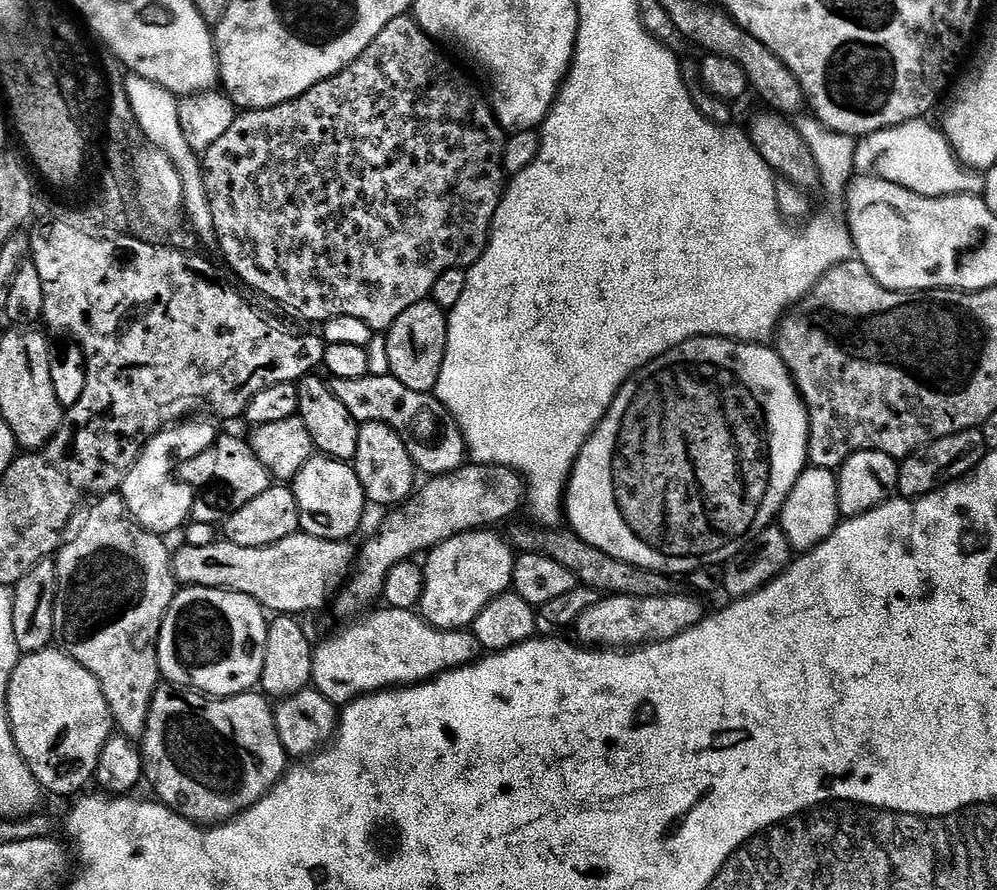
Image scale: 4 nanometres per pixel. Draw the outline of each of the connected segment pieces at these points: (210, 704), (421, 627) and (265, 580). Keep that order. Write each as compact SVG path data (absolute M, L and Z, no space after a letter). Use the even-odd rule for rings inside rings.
M167 687L156 689L142 737L146 780L156 787L155 795L169 806L179 806L204 826L227 822L267 796L290 767L290 757L278 734L276 713L269 697L253 690L237 696L209 698Z
M381 608L381 612L373 611L359 622L349 623L352 625L345 632L330 637L321 648L319 645L313 651L312 684L322 695L330 698L333 704L343 706L361 694L383 692L386 688L423 684L426 680L441 676L443 672L449 672L451 668L460 668L477 659L478 645L471 631L436 628L423 616L407 608Z
M303 530L290 538L282 538L282 542L274 542L274 546L234 546L228 539L220 538L202 547L181 545L182 548L173 553L173 565L177 583L185 587L212 587L241 592L256 599L269 613L301 614L300 612L316 612L328 599L328 603L333 599L334 593L345 583L346 577L357 563L358 548L354 545L355 543L346 540L311 536Z

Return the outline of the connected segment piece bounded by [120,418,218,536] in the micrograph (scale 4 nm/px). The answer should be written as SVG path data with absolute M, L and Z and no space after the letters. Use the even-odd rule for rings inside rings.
M197 418L179 421L169 428L164 428L140 454L139 462L131 468L120 487L120 494L126 501L130 514L147 531L161 536L183 529L195 511L197 489L182 483L182 476L176 478L176 471L181 469L180 462L190 456L201 459L215 447L218 432L206 422ZM192 512L192 515L190 515Z

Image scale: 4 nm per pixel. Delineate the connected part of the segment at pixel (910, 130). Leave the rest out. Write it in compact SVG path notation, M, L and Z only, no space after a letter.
M911 120L863 137L856 145L855 169L859 173L880 177L898 186L906 186L906 190L914 190L920 196L975 193L978 188L977 173L953 159L954 153L947 139L932 140L936 132L924 123L928 122Z

